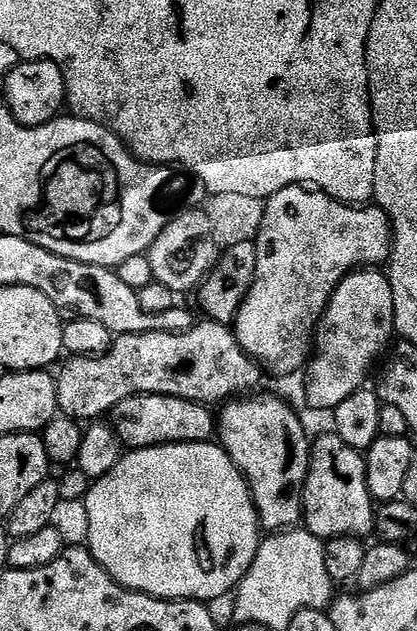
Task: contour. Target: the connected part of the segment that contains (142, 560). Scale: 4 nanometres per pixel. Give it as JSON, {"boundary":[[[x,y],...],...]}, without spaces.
{"boundary":[[[214,441],[164,443],[161,447],[139,447],[127,450],[106,476],[91,482],[90,492],[86,495],[84,506],[86,506],[87,539],[85,542],[94,560],[120,586],[130,591],[138,591],[141,595],[152,595],[155,599],[209,601],[221,595],[231,594],[237,588],[240,580],[248,573],[258,552],[258,545],[264,538],[258,521],[258,508],[254,506],[254,496],[250,494],[250,484],[246,482],[246,477],[242,474],[241,469],[228,457],[225,449]]]}

